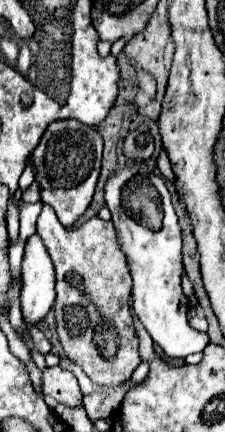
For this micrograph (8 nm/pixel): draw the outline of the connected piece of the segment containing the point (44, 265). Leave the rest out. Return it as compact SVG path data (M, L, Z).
M32 236L26 242L24 262L22 262L22 316L30 326L46 318L54 306L54 266L42 244L40 236Z

